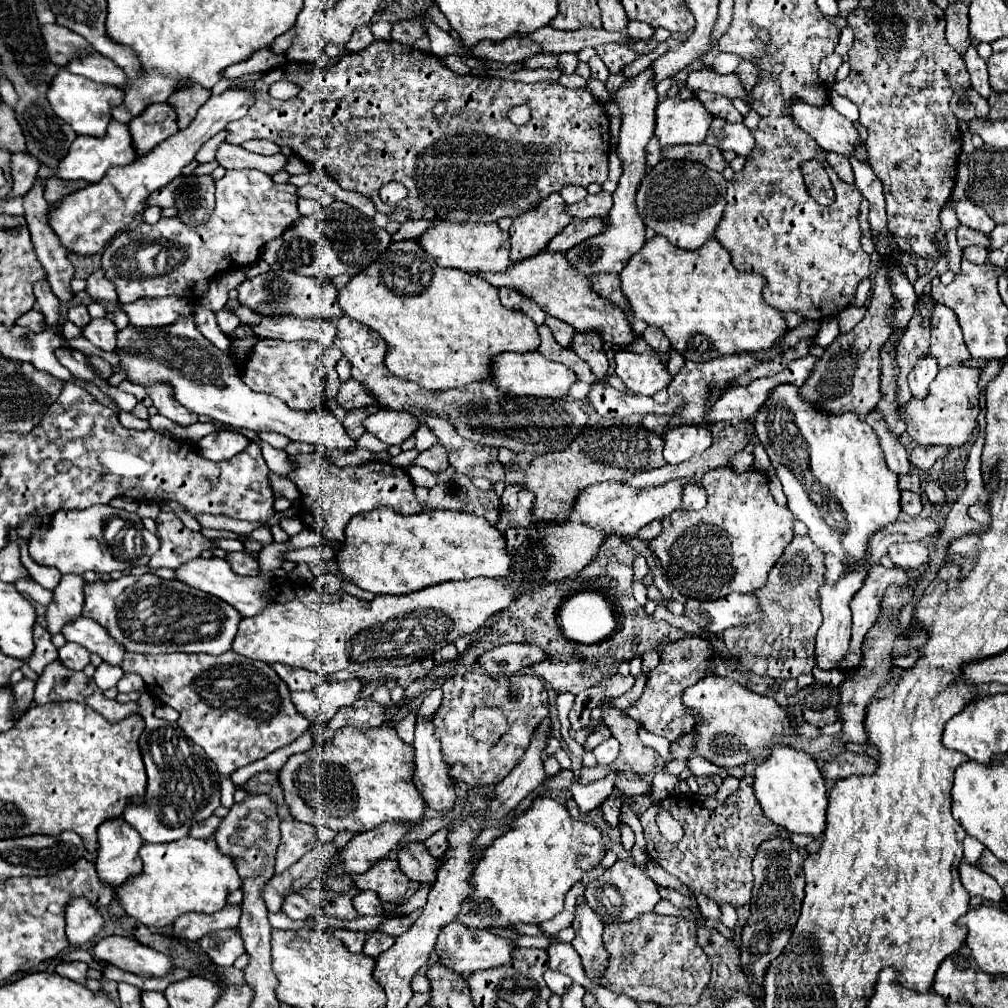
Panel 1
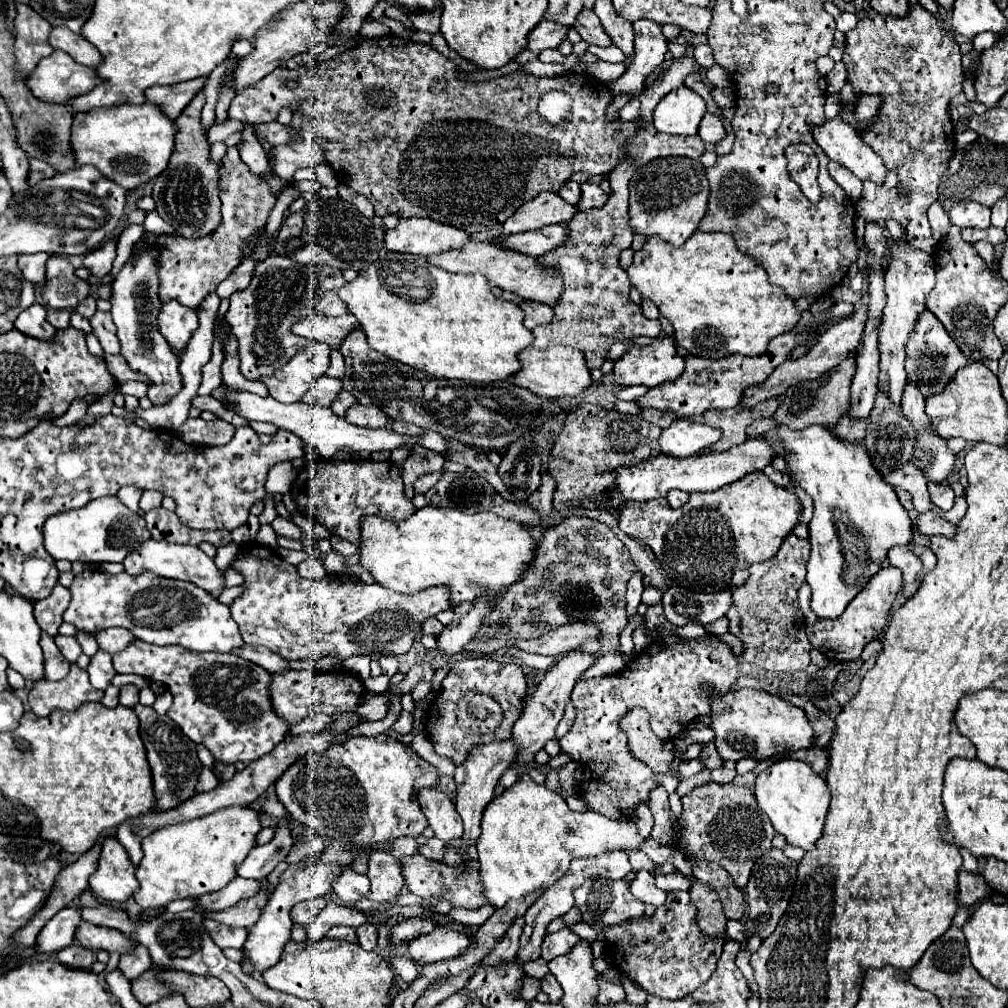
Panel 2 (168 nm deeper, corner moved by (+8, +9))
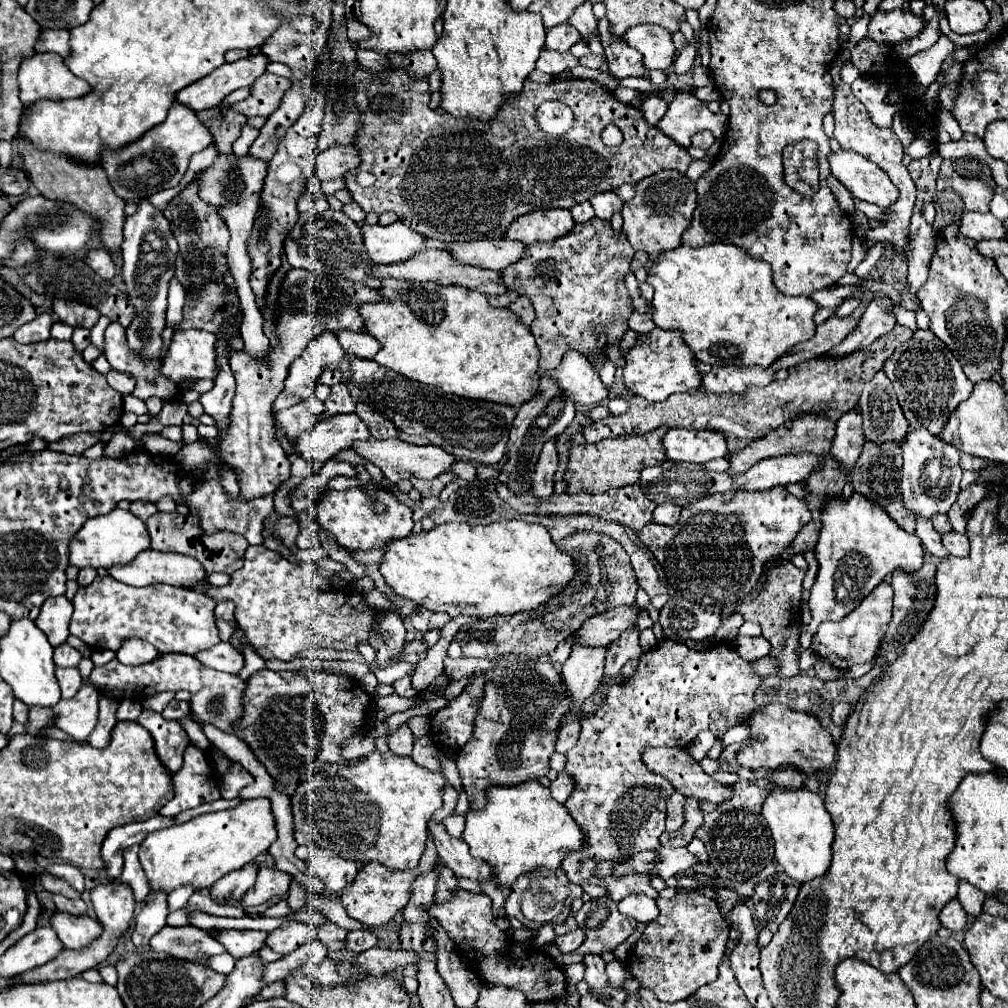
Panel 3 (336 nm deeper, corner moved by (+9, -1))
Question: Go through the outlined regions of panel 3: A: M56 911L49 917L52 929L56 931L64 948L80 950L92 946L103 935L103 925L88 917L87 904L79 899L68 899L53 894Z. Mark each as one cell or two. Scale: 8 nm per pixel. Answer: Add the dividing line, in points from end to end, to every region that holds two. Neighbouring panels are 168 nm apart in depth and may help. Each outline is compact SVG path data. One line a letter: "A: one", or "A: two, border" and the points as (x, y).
A: two, border (56, 910), (73, 915), (86, 914)

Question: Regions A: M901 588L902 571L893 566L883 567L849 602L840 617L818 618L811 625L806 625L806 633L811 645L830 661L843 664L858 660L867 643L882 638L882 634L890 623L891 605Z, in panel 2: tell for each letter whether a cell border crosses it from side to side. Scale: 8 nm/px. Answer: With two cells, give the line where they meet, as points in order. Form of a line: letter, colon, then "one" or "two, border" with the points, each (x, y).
A: one

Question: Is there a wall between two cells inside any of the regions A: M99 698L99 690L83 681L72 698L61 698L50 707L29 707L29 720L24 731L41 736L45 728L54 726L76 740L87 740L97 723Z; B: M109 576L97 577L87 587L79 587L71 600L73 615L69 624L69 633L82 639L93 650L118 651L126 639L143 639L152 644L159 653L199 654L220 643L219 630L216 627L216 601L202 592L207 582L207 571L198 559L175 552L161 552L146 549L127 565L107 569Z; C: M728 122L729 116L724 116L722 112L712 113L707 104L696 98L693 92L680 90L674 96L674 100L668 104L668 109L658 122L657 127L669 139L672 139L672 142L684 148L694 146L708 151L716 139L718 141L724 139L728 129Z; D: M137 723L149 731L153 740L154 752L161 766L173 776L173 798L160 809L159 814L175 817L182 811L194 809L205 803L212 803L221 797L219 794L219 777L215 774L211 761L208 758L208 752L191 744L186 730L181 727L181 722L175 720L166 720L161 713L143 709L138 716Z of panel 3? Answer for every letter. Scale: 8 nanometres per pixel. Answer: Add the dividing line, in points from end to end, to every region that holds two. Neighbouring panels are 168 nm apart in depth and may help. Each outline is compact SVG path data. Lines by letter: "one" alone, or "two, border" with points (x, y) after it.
A: one
B: two, border (109, 576), (139, 587), (164, 582), (185, 589), (201, 589)
C: two, border (715, 139), (708, 130), (704, 129), (700, 130), (691, 139), (691, 145)
D: two, border (190, 743), (183, 751), (181, 766), (172, 775)

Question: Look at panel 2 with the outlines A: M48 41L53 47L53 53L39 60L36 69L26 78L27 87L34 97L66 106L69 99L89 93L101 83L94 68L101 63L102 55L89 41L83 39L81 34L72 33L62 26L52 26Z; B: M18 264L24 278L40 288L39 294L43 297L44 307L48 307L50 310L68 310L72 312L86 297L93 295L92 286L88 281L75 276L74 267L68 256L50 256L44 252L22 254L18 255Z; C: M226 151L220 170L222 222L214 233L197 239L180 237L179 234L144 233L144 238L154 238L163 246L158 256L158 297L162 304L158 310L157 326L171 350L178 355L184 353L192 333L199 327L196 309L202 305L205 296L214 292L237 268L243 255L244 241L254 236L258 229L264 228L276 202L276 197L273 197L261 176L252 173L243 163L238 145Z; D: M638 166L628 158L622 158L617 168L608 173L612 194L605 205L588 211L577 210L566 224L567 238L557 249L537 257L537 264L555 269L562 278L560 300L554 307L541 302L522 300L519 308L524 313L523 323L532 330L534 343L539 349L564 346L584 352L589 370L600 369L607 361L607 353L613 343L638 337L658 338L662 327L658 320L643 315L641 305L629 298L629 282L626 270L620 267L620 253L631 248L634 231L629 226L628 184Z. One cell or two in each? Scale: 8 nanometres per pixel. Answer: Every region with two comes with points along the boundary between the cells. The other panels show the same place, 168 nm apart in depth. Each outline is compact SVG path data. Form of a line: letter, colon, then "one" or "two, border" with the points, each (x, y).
A: two, border (54, 50), (60, 48), (78, 63), (93, 68)
B: two, border (50, 256), (45, 264), (45, 280), (40, 288)
C: two, border (162, 303), (173, 299), (185, 307), (195, 310)
D: two, border (553, 308), (551, 320), (546, 324), (541, 324), (531, 329)

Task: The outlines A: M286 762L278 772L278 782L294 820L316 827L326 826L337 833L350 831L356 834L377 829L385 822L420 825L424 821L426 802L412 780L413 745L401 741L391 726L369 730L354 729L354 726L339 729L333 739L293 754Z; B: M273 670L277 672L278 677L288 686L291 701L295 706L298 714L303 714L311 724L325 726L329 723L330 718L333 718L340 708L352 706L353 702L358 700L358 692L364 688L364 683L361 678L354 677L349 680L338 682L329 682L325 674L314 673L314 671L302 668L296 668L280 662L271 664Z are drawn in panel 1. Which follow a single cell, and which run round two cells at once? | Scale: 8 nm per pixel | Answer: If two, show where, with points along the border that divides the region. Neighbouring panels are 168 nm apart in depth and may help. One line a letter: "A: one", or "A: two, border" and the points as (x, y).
A: one
B: two, border (328, 682), (322, 683), (314, 689), (292, 692)

